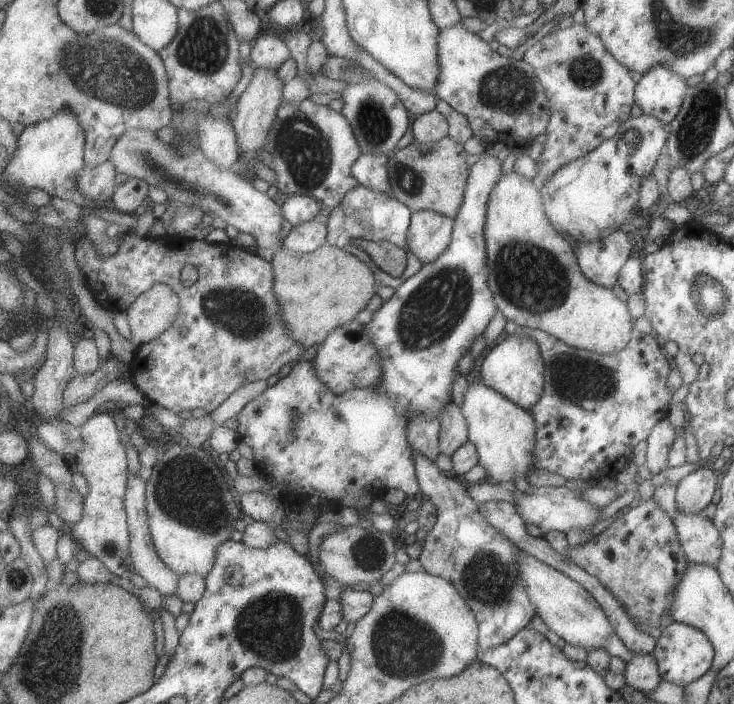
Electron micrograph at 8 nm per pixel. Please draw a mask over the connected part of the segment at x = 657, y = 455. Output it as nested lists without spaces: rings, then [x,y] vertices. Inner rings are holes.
[[[667,418],[660,420],[647,438],[647,461],[646,468],[653,474],[659,474],[669,467],[668,453],[672,444],[676,442],[677,430],[672,428],[672,424]]]

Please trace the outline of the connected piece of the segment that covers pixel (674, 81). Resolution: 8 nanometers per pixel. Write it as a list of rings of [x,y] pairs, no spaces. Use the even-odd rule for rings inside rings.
[[[660,65],[652,66],[635,86],[635,103],[640,106],[646,116],[654,116],[656,120],[660,120],[668,127],[678,116],[685,101],[686,91],[689,87],[686,81],[687,79],[674,74],[670,68]]]

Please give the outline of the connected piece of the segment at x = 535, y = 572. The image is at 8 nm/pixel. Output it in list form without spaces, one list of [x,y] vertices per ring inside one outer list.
[[[520,551],[518,554],[518,570],[526,584],[528,596],[536,608],[536,614],[542,618],[547,626],[552,629],[562,640],[572,646],[581,646],[587,652],[600,650],[606,647],[606,640],[614,634],[612,624],[606,612],[596,603],[594,597],[582,584],[573,578],[562,574],[555,568],[550,568],[540,562],[535,556]]]

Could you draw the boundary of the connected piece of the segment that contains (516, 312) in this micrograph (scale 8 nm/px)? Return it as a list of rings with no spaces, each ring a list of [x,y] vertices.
[[[514,171],[503,174],[492,188],[486,210],[484,232],[488,252],[488,284],[497,308],[508,321],[547,332],[570,346],[603,355],[615,355],[628,346],[634,328],[628,303],[618,298],[611,288],[597,285],[584,276],[575,250],[548,220],[536,180]]]

